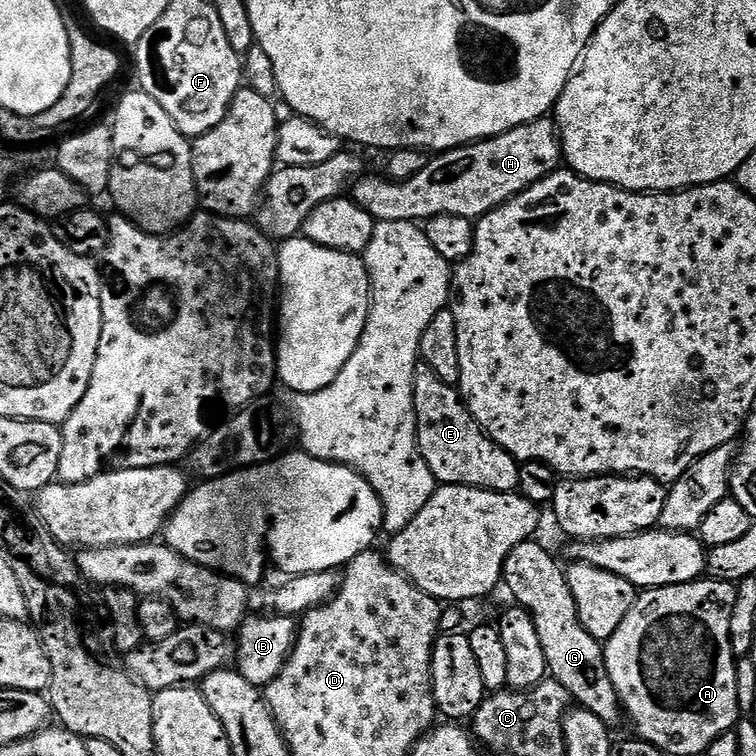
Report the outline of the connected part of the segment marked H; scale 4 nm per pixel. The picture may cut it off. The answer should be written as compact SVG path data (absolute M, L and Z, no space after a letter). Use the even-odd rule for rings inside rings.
M545 118L489 140L475 140L473 144L463 144L461 148L433 155L426 170L414 174L414 178L389 180L384 174L361 175L351 185L350 192L356 203L378 222L427 222L442 214L479 218L557 171L561 164L560 129L556 127L555 119Z

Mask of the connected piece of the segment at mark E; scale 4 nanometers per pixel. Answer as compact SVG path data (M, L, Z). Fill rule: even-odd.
M420 362L414 378L416 437L422 458L440 484L461 484L491 492L515 492L520 486L521 461L515 460L478 426L457 385L447 384L429 364Z

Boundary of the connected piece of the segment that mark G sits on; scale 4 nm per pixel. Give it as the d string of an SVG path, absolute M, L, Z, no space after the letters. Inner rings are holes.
M535 539L527 540L514 546L514 550L510 550L504 563L503 587L505 589L508 587L516 595L515 603L534 618L534 626L538 626L538 638L542 642L542 651L546 653L548 676L558 681L579 707L590 710L590 714L602 718L602 722L616 726L616 723L622 720L622 705L616 696L614 682L610 682L608 677L604 644L592 637L578 618L578 606L574 606L574 594L570 594L570 582L565 565L563 563L560 565L542 545L536 543Z

